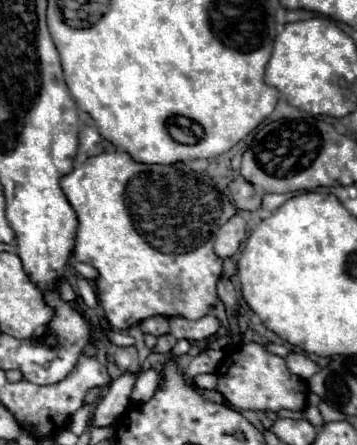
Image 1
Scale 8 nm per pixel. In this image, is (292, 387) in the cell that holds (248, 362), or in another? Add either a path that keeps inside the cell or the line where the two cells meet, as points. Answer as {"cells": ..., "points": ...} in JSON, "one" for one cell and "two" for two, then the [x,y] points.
{"cells":"one","points":[[270,375]]}

